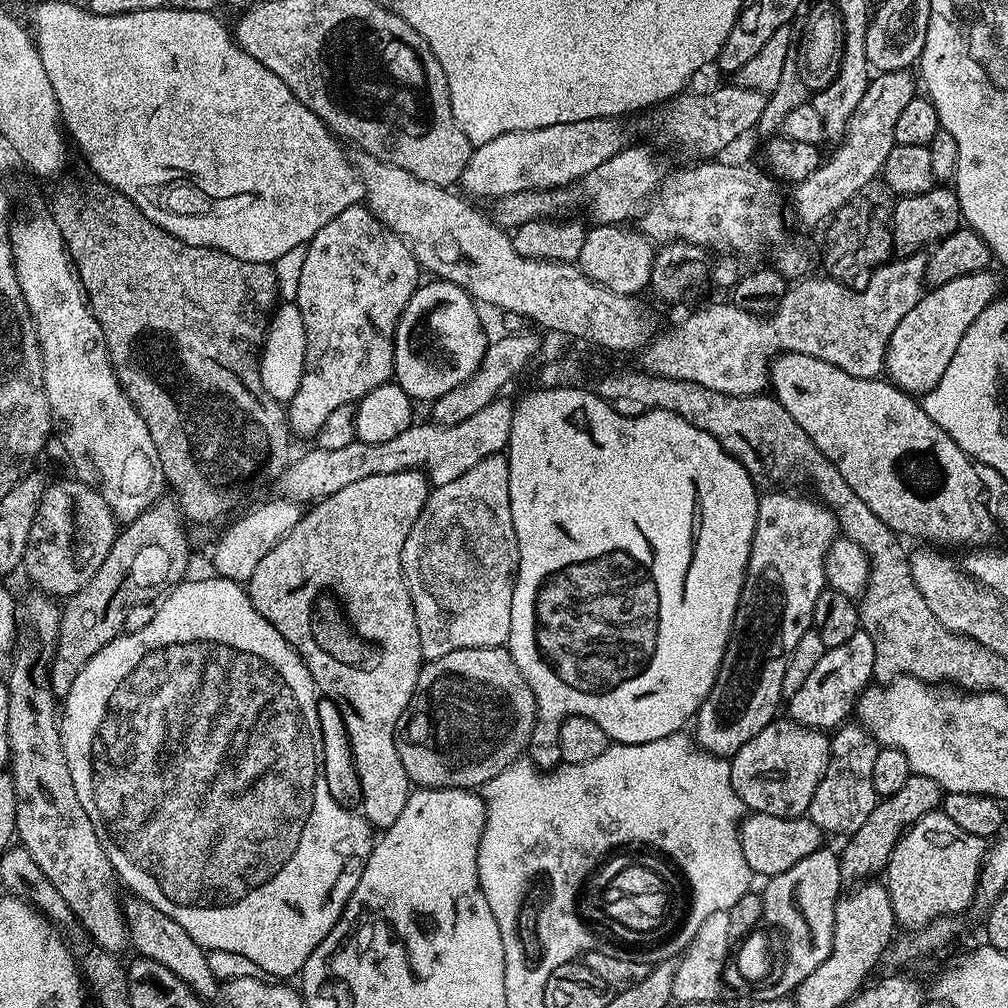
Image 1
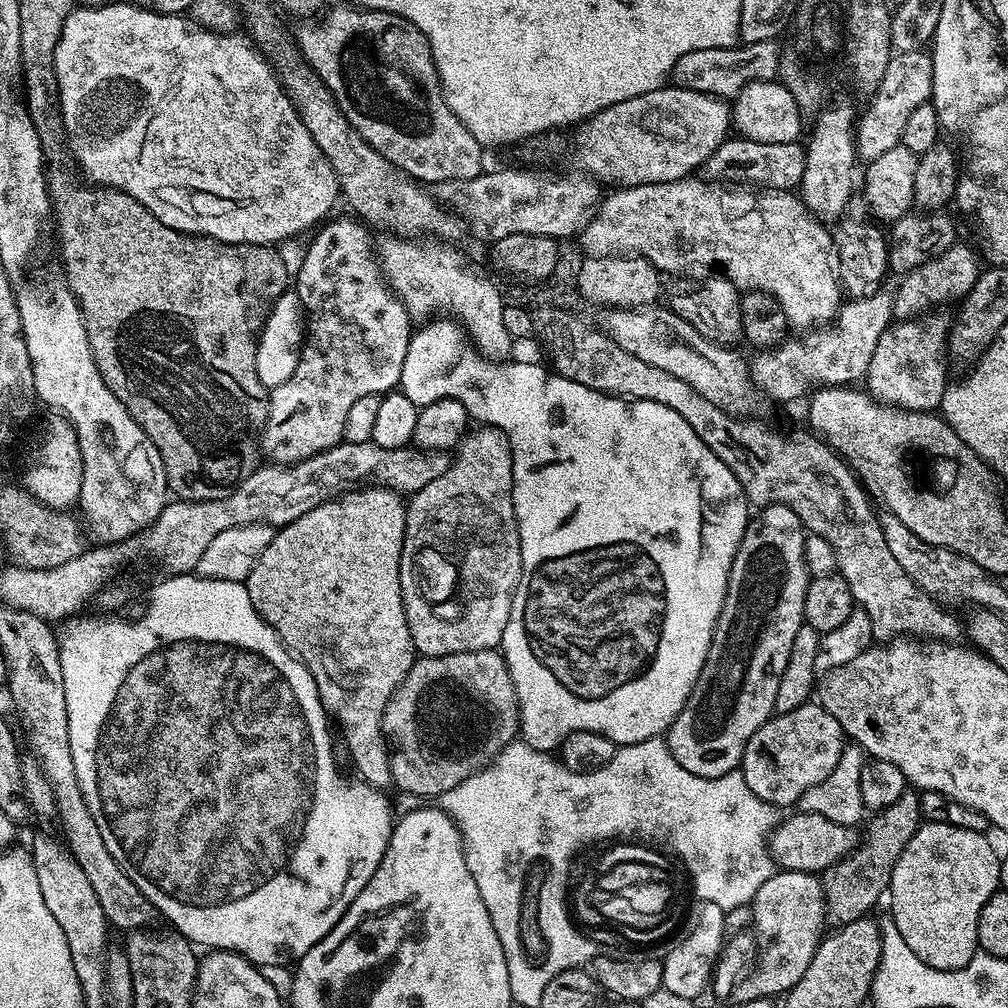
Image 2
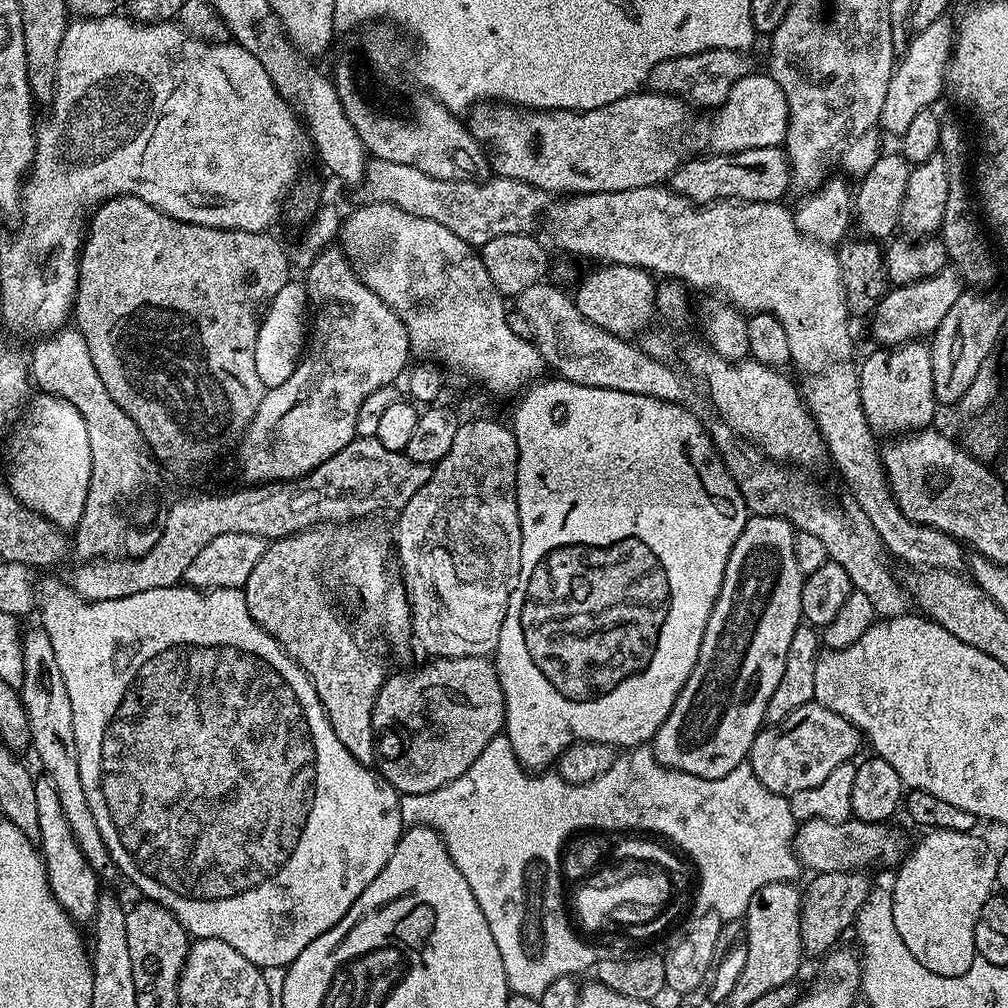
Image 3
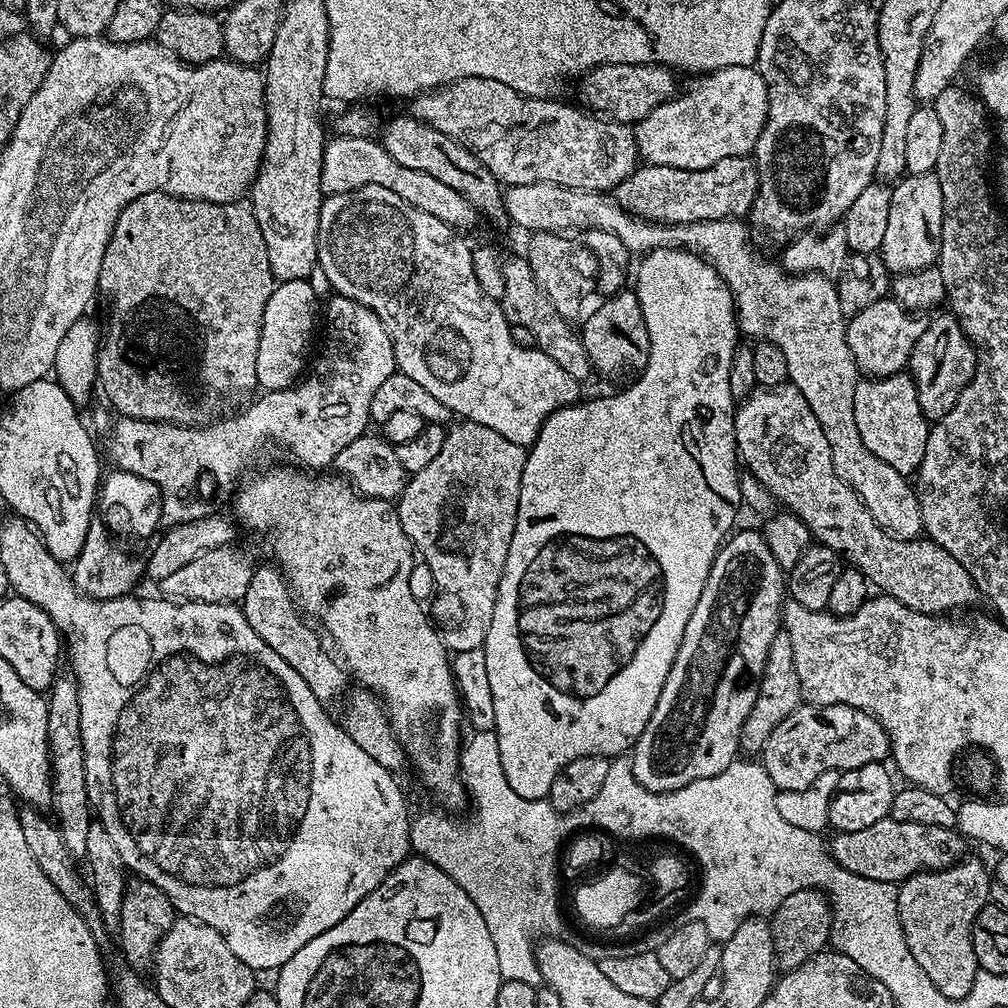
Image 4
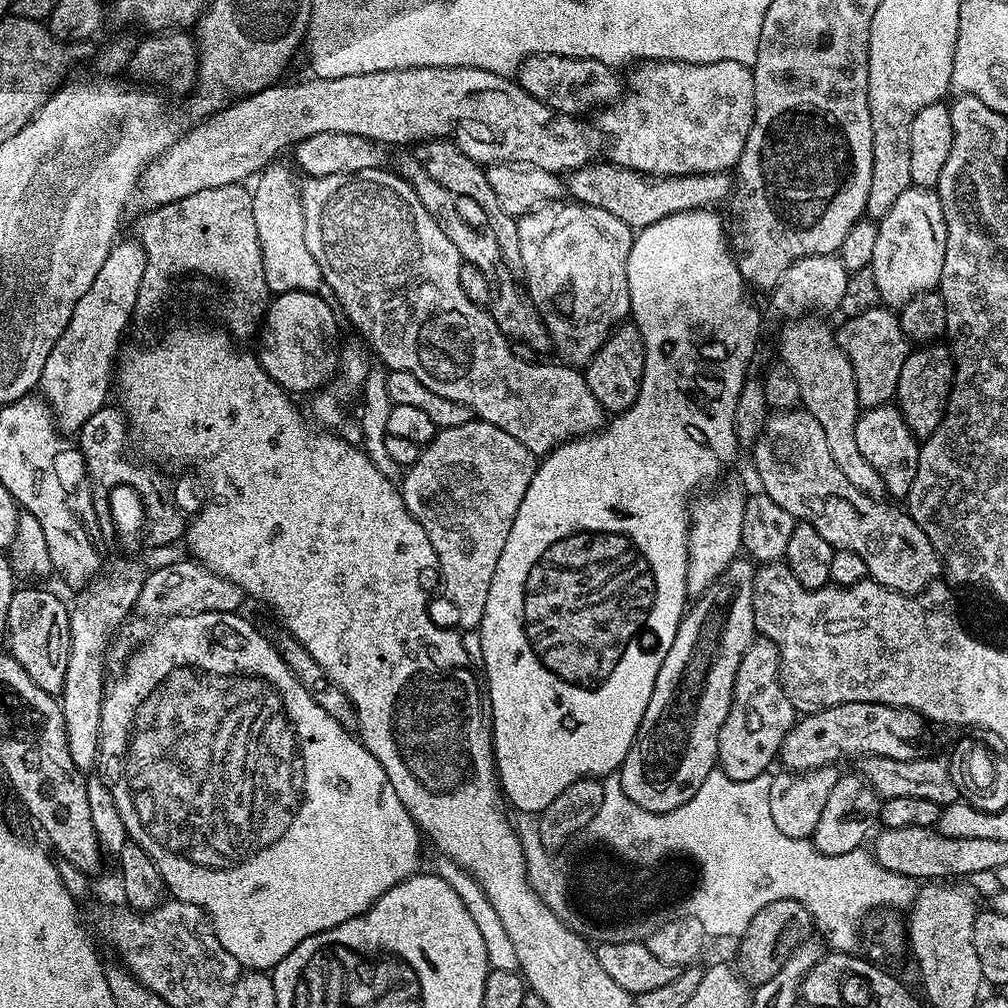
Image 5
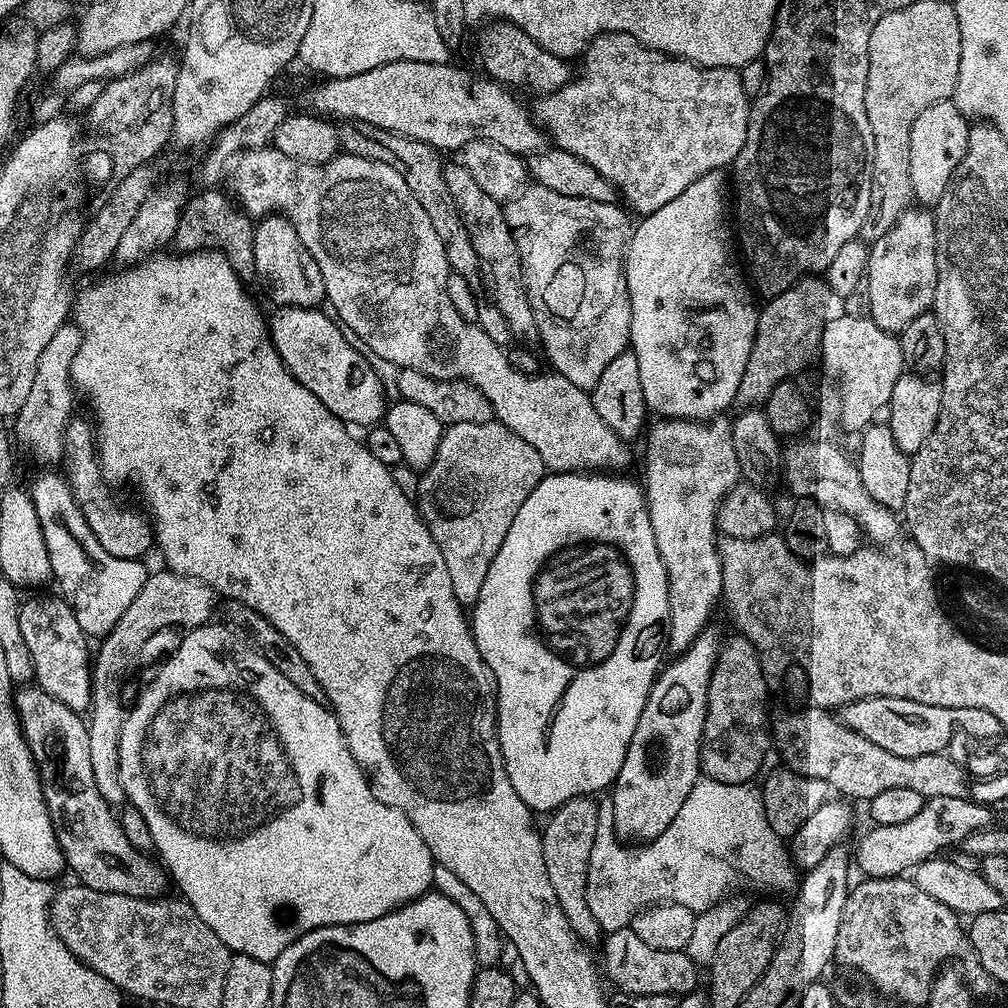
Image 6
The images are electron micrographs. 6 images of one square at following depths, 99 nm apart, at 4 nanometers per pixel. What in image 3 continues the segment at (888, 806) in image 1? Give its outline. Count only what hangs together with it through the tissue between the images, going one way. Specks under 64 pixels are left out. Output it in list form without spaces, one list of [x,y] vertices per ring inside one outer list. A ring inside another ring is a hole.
[[[858,871],[818,872],[811,877],[808,889],[803,889],[800,906],[800,941],[805,953],[823,957],[841,943],[840,935],[855,925],[860,905],[870,891],[870,883],[864,876],[867,875],[863,871]]]

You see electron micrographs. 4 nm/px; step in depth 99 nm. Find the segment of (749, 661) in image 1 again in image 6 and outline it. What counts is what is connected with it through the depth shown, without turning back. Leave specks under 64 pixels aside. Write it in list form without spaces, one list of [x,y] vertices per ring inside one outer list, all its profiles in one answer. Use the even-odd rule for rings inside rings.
[[[715,626],[703,628],[694,638],[694,642],[675,657],[673,664],[665,663],[661,667],[656,681],[652,684],[652,692],[648,696],[646,706],[642,710],[642,718],[638,718],[638,726],[634,726],[634,738],[630,738],[630,746],[626,750],[626,758],[618,770],[616,780],[611,786],[612,827],[616,835],[626,842],[647,842],[658,838],[670,822],[674,822],[678,810],[682,810],[682,802],[690,796],[697,780],[701,779],[700,748],[704,744],[704,723],[706,722],[706,706],[710,678],[720,657],[722,636]]]

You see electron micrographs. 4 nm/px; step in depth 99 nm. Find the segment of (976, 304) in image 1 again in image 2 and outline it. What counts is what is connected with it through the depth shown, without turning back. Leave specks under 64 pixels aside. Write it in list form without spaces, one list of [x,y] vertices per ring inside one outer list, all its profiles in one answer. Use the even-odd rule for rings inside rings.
[[[929,310],[919,316],[897,319],[878,338],[866,377],[866,388],[882,404],[915,412],[939,409],[946,379],[944,356],[950,333],[950,316],[944,310]],[[868,384],[868,385],[867,385]]]

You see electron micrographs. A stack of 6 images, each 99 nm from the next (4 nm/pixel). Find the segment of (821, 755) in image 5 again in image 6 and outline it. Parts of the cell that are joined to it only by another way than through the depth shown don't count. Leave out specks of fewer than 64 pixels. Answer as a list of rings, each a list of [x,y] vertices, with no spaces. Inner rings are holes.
[[[862,698],[855,700],[853,704],[845,704],[838,717],[850,730],[904,758],[944,752],[948,748],[947,744],[959,732],[972,740],[992,740],[1002,732],[998,718],[994,718],[990,710],[926,706],[926,702],[914,702],[910,698]]]

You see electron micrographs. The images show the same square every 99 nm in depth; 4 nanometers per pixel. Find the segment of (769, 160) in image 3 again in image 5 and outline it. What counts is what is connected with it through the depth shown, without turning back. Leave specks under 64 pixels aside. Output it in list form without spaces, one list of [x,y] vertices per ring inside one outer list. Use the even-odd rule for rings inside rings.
[[[593,162],[567,173],[566,192],[577,204],[598,206],[598,210],[606,210],[614,214],[614,218],[622,218],[626,226],[639,230],[658,222],[662,218],[670,218],[670,214],[682,214],[699,208],[715,209],[729,199],[734,191],[734,180],[728,172],[704,172],[689,176],[645,176],[611,162],[599,164]]]

